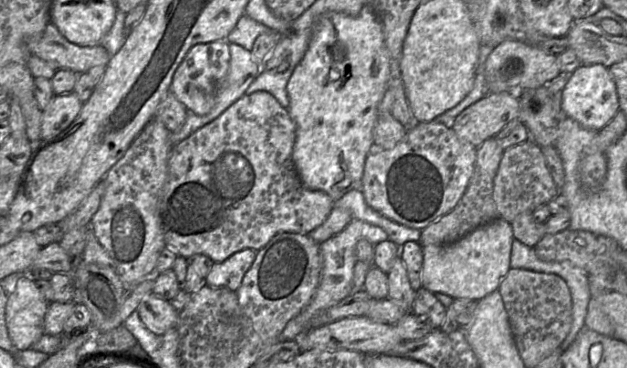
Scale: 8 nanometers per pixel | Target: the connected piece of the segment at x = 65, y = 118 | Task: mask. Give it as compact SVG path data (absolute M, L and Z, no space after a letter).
M73 93L54 95L43 110L41 141L55 138L76 119L83 102Z

